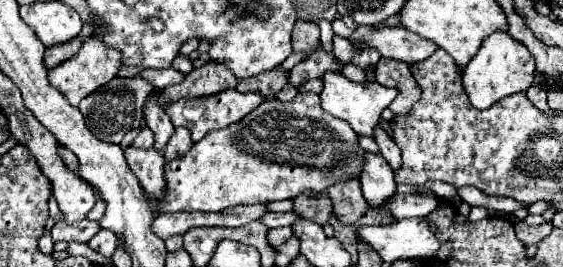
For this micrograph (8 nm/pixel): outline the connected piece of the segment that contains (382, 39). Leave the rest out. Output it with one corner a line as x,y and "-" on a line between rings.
362,24
358,30
352,32
348,38
352,44
358,44
366,50
378,50
384,58
402,60
406,64
414,64
432,56
438,46
418,34
412,34
400,26
382,26
382,28
368,28

